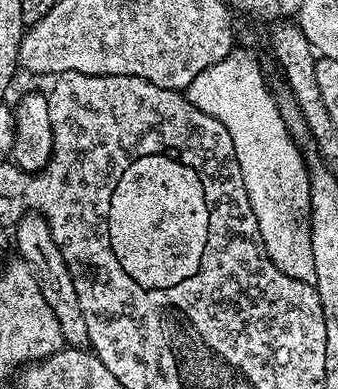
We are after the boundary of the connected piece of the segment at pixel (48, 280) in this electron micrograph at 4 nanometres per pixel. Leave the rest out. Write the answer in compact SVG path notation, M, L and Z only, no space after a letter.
M27 212L18 219L19 225L19 250L22 261L31 268L31 273L39 282L41 296L45 296L45 304L53 308L53 316L57 316L57 324L61 324L64 343L71 348L87 348L91 346L89 324L85 324L85 312L77 300L77 288L73 288L73 280L69 276L69 268L55 247L55 241L47 227L47 222L42 214Z

